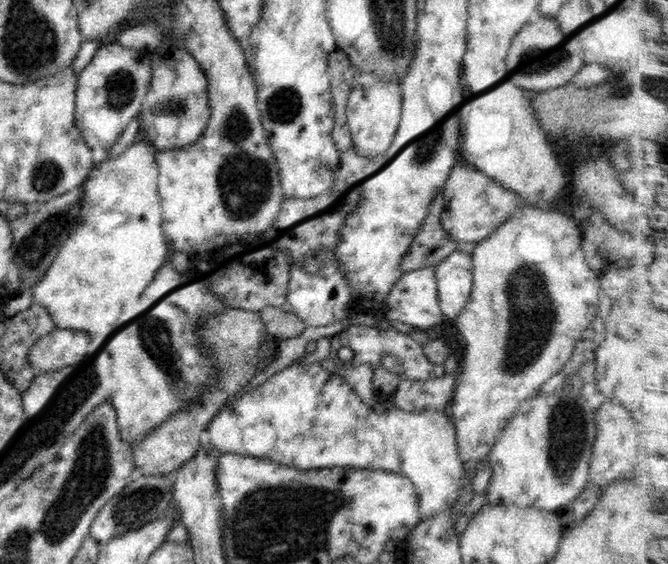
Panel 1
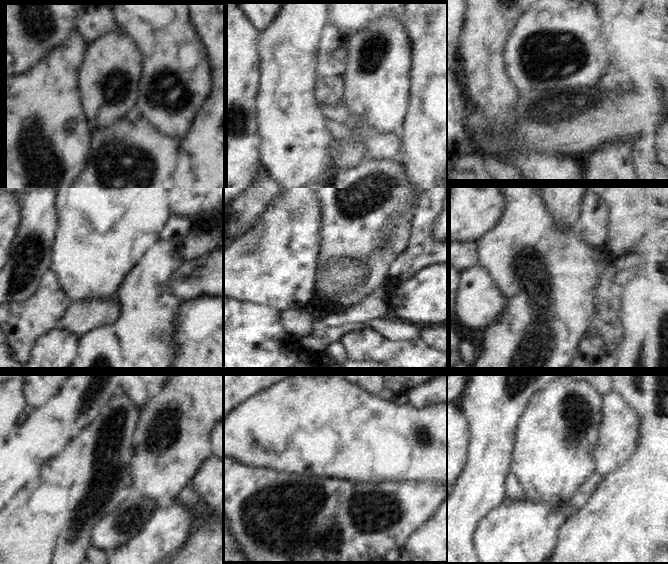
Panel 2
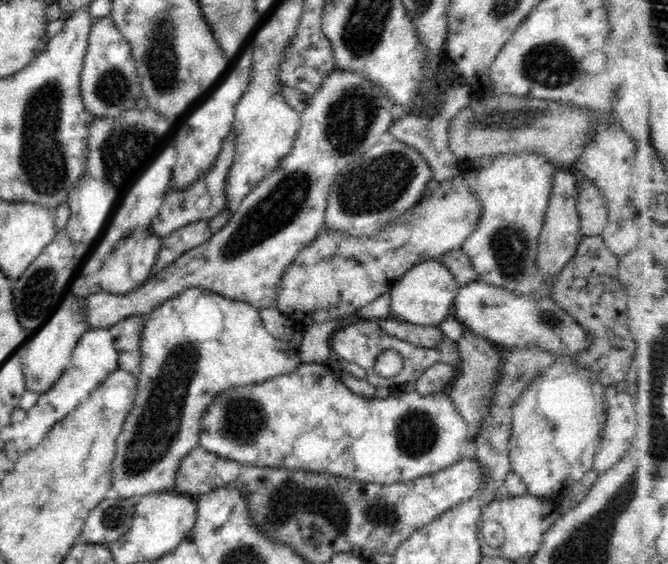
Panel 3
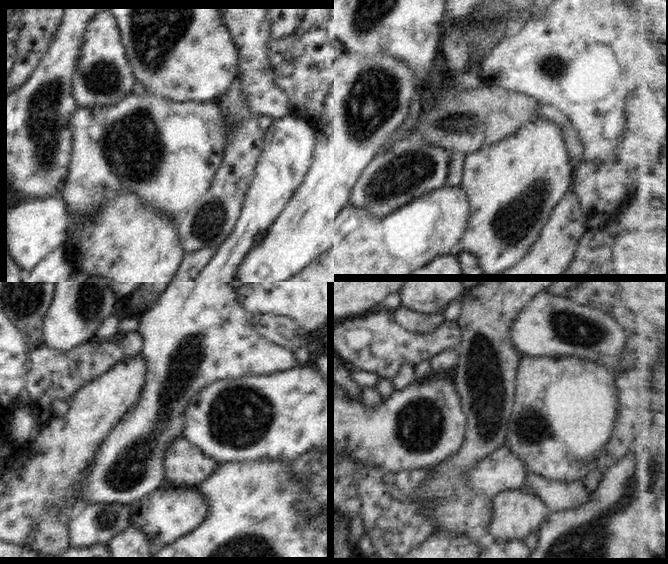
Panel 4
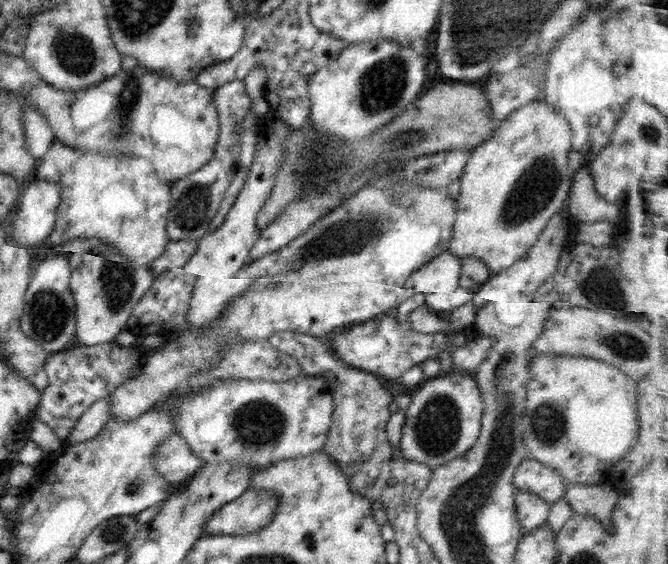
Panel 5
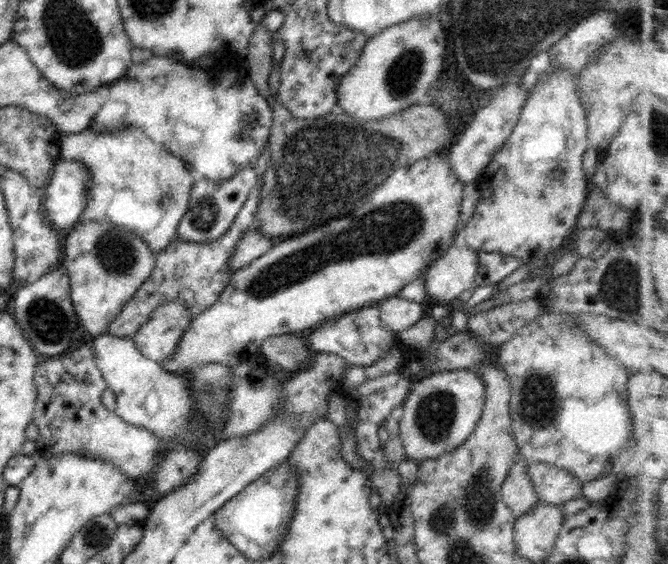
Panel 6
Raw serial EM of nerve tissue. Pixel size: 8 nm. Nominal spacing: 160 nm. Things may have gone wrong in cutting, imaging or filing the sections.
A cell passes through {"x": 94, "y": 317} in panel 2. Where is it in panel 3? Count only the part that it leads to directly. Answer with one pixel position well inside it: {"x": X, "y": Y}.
{"x": 244, "y": 262}

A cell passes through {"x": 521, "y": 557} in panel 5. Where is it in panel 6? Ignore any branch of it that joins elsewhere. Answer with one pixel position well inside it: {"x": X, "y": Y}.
{"x": 536, "y": 533}

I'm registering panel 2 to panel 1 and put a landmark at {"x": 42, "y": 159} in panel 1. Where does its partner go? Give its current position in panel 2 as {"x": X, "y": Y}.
{"x": 45, "y": 158}

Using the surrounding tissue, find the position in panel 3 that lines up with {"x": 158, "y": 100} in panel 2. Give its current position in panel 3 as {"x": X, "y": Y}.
{"x": 165, "y": 107}

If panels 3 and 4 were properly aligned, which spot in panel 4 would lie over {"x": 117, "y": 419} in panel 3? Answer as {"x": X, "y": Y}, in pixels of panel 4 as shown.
{"x": 119, "y": 418}

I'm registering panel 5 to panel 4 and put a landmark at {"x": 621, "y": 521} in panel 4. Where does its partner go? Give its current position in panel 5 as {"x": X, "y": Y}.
{"x": 634, "y": 529}

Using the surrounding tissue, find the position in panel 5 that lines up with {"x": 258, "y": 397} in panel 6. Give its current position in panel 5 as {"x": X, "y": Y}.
{"x": 268, "y": 399}

